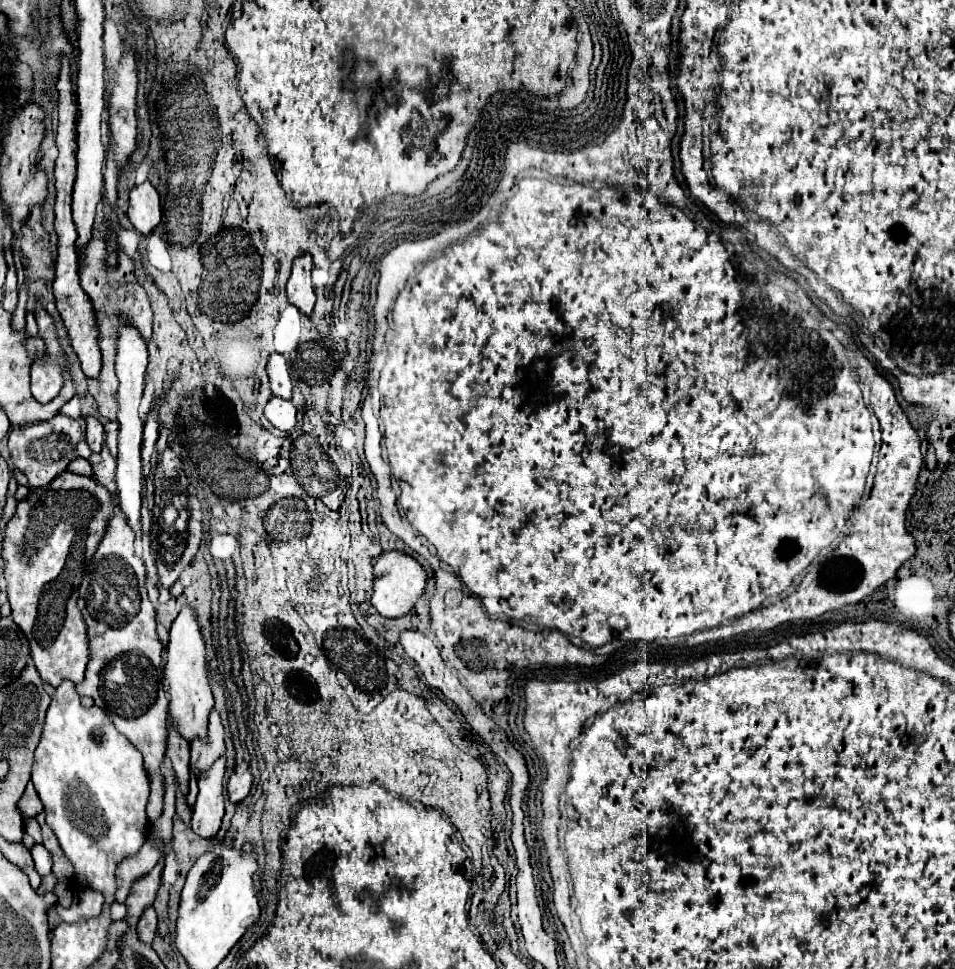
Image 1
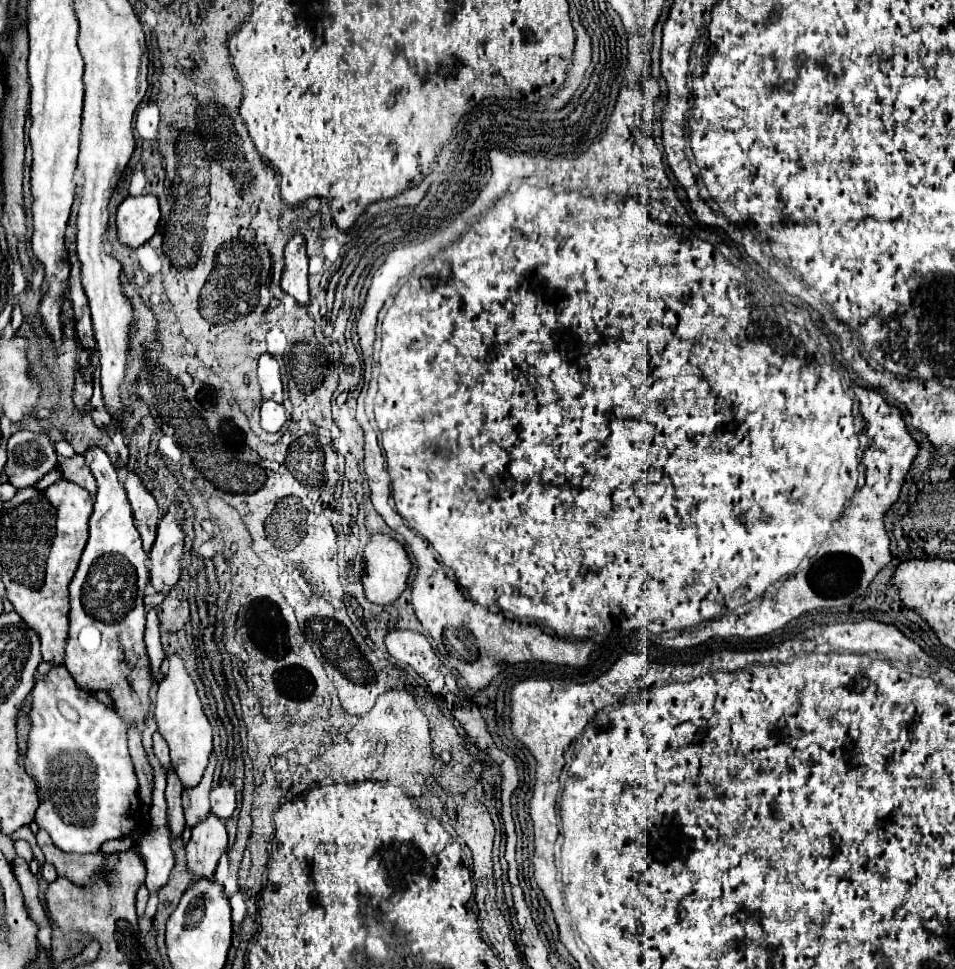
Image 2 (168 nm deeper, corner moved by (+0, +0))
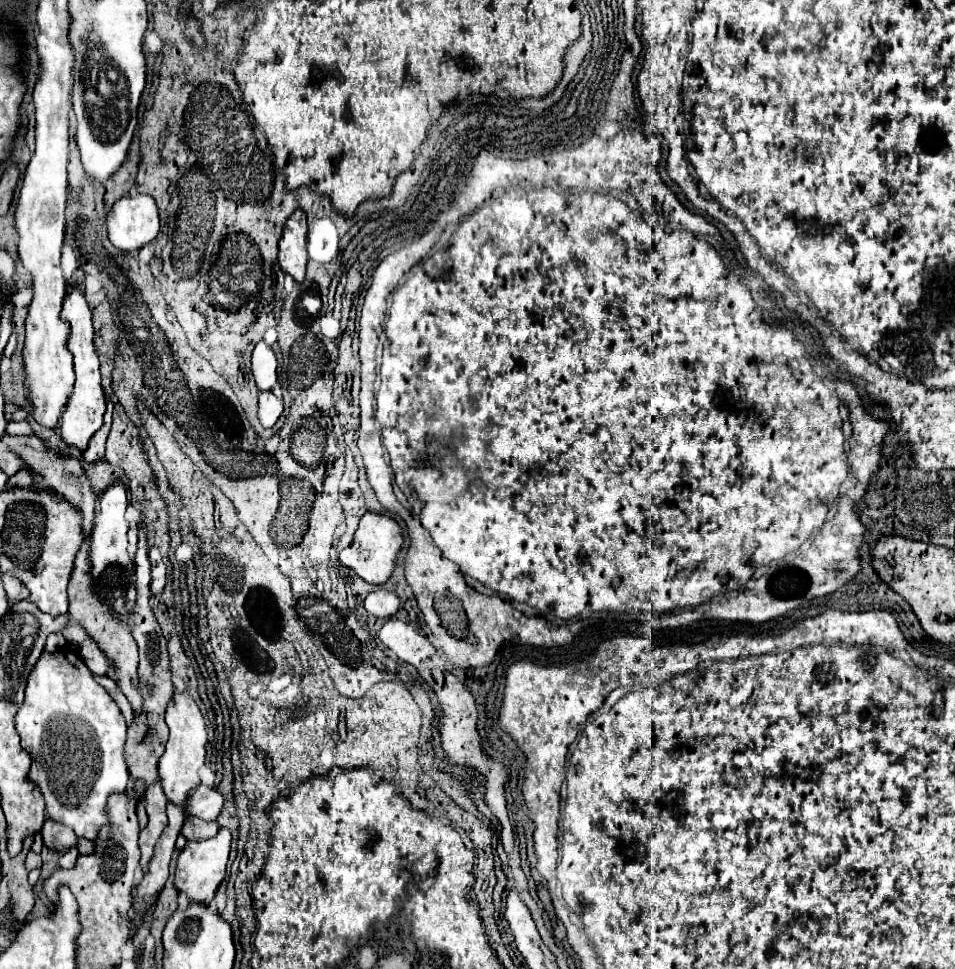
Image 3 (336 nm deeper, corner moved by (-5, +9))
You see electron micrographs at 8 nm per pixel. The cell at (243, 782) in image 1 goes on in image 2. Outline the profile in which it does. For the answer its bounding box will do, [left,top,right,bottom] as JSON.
[211,784,235,820]

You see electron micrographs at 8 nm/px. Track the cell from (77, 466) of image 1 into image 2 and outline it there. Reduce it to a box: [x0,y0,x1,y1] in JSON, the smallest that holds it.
[35,468,61,490]

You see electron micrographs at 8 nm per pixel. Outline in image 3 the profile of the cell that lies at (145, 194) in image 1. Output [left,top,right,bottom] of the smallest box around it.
[106,195,160,251]

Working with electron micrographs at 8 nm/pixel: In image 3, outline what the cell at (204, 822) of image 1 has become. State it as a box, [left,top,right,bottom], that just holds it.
[176,827,232,903]

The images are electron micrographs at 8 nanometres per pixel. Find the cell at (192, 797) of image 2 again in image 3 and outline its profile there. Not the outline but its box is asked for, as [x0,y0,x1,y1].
[182,815,218,841]

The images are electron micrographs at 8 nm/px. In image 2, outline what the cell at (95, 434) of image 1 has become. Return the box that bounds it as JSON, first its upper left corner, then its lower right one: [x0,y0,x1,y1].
[63,446,155,726]

